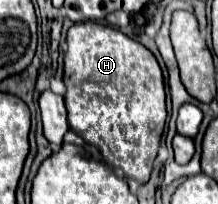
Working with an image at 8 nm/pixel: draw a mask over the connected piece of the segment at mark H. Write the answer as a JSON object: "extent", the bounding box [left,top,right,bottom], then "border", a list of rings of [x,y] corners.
{"extent":[63,21,167,183],"border":[[[93,21],[73,25],[67,31],[67,45],[69,49],[63,59],[65,65],[63,81],[67,87],[65,105],[69,111],[71,131],[75,131],[83,141],[95,145],[109,165],[123,169],[125,177],[133,177],[139,183],[147,183],[167,121],[165,81],[155,55],[141,43],[123,35],[121,31]]]}

